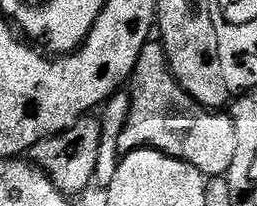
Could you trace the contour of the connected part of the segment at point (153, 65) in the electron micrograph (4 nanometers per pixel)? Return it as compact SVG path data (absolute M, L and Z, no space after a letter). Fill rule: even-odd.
M158 40L148 41L141 51L129 78L129 89L130 85L131 110L127 113L127 126L119 133L120 154L126 155L135 149L156 149L159 153L188 161L208 178L227 174L237 151L237 131L230 116L198 105L179 86L167 64L167 53Z

